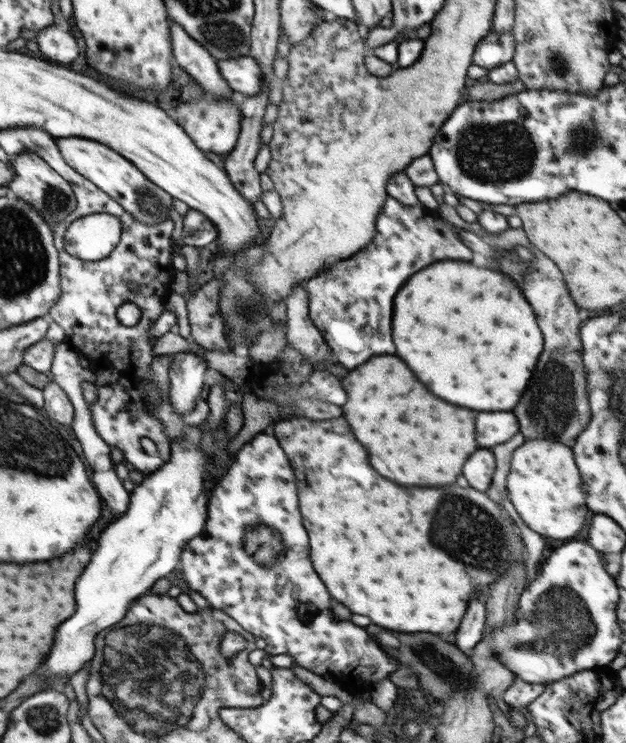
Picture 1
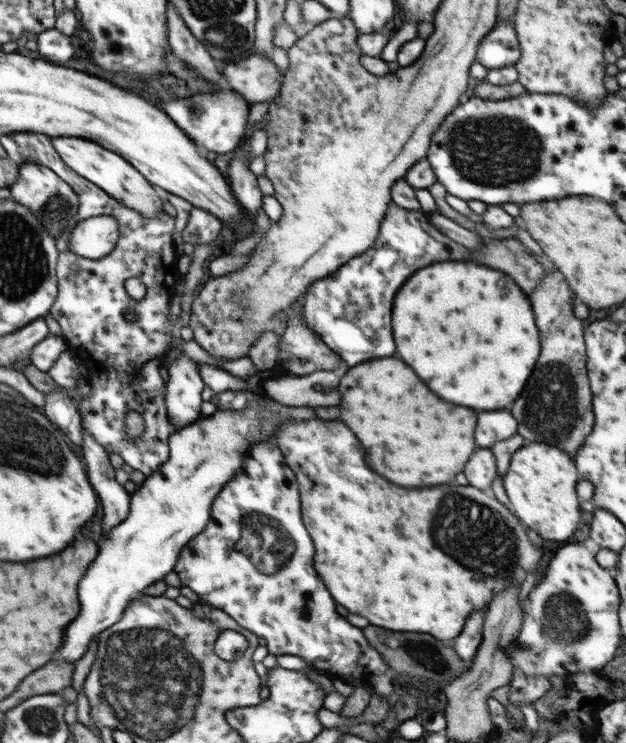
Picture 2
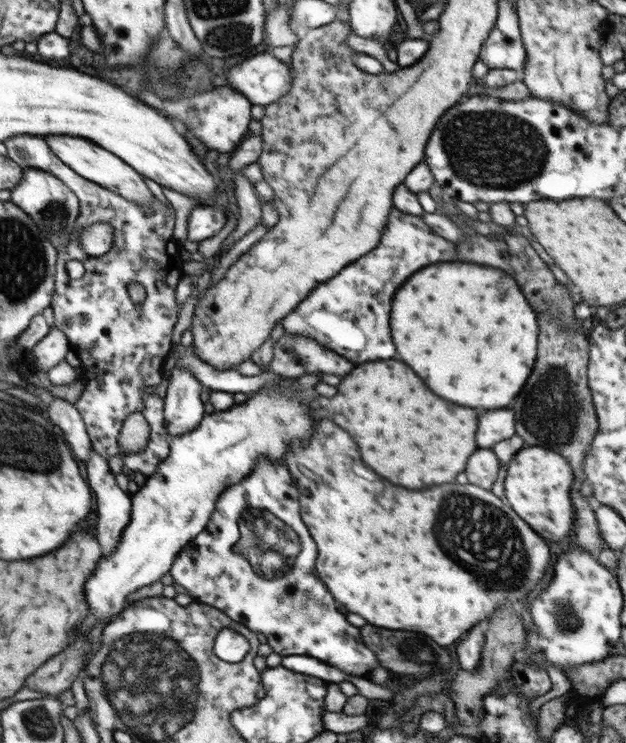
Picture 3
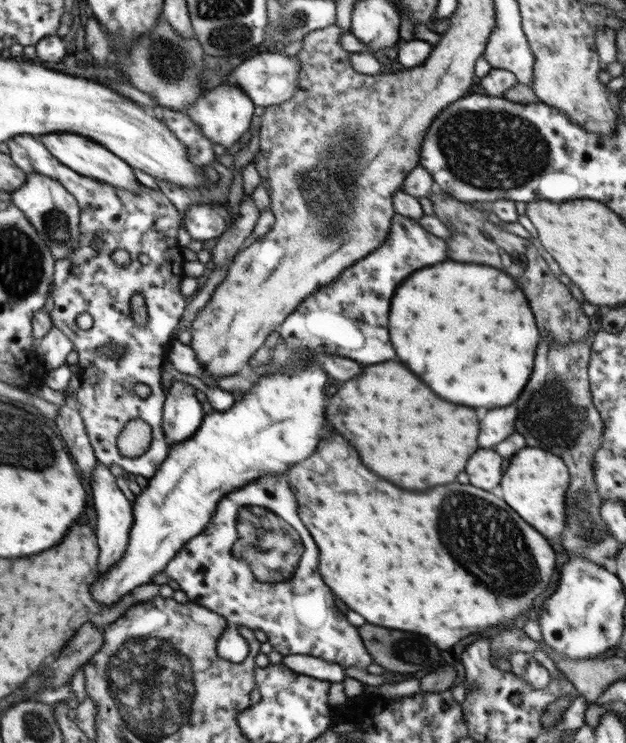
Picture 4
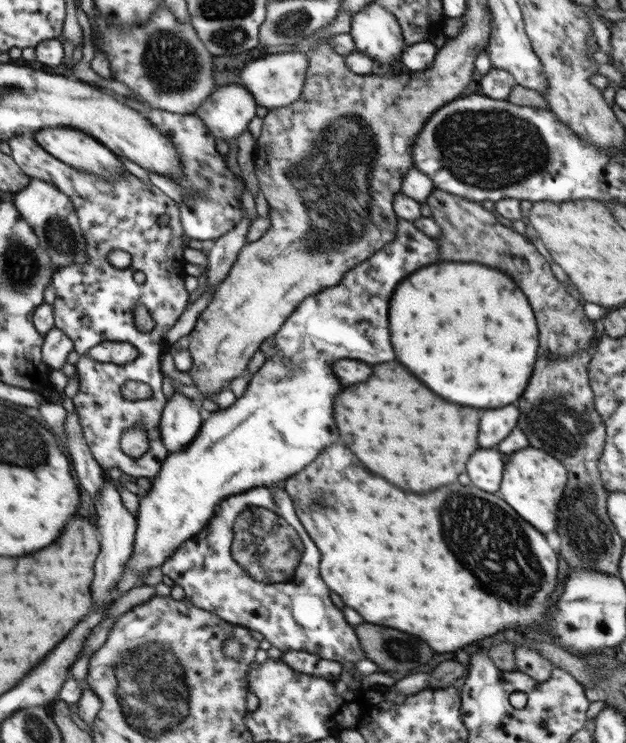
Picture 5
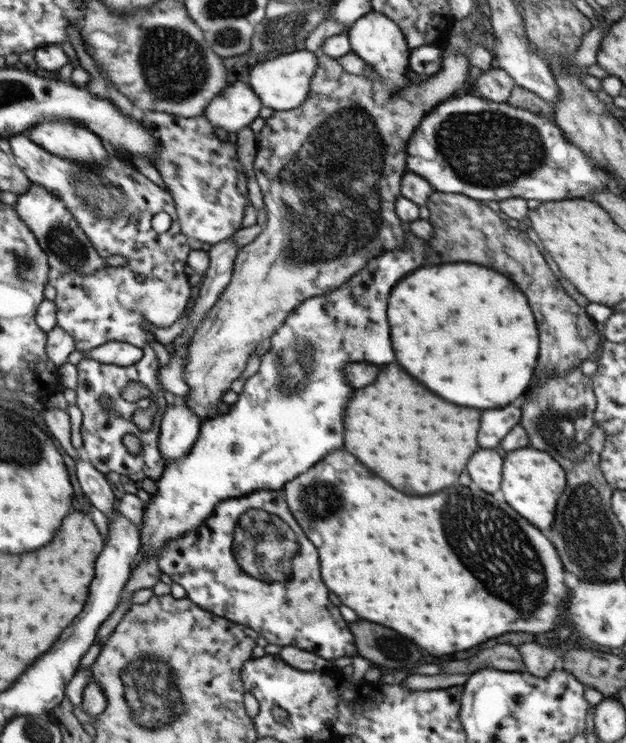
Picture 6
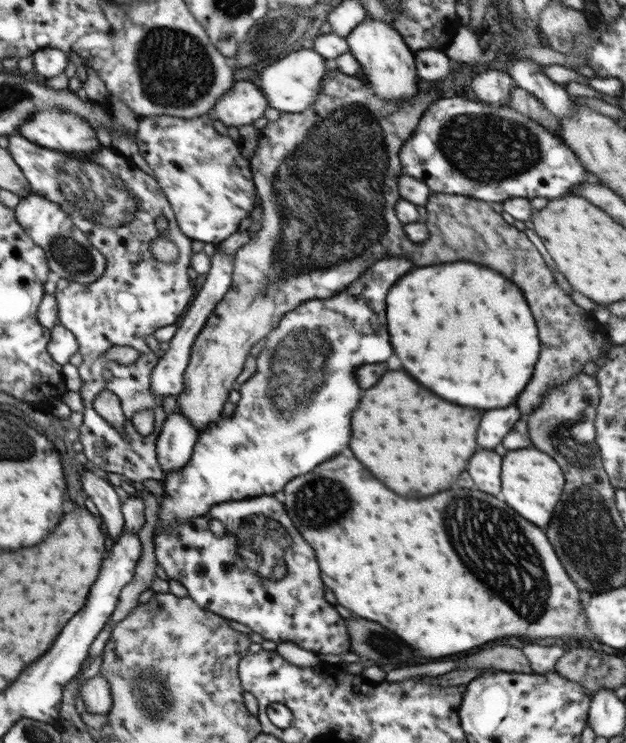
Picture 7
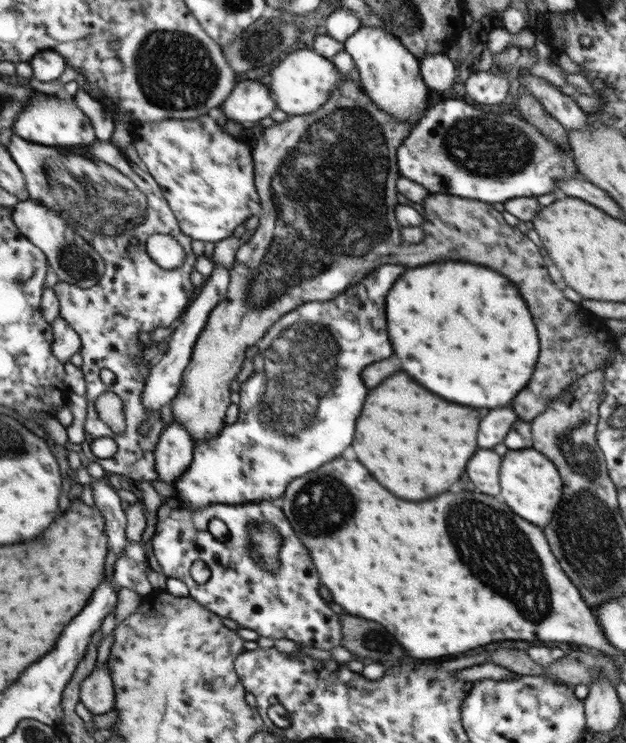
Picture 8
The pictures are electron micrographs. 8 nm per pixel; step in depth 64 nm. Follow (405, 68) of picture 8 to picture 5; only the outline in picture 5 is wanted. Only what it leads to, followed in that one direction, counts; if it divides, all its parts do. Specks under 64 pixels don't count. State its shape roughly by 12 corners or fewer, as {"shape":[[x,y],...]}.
{"shape":[[378,1],[351,16],[356,53],[402,61],[401,26]]}

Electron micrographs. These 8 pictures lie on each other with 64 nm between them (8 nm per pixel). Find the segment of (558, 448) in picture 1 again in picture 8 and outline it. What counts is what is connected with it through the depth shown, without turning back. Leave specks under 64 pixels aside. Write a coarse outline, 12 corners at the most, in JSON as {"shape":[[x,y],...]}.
{"shape":[[533,447],[508,450],[500,496],[546,526],[562,496],[558,467]]}

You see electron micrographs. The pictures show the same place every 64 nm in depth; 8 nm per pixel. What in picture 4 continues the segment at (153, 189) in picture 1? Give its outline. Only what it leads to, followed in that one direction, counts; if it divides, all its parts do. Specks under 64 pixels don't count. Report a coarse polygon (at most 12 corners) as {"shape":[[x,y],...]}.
{"shape":[[35,135],[71,170],[140,195],[130,164],[86,136]]}

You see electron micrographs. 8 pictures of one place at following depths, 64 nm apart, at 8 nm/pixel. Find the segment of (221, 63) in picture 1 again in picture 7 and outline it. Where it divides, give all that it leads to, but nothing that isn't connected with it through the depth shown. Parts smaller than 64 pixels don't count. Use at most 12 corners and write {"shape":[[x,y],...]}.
{"shape":[[294,48],[252,80],[281,113],[305,111],[328,73],[314,48]]}

